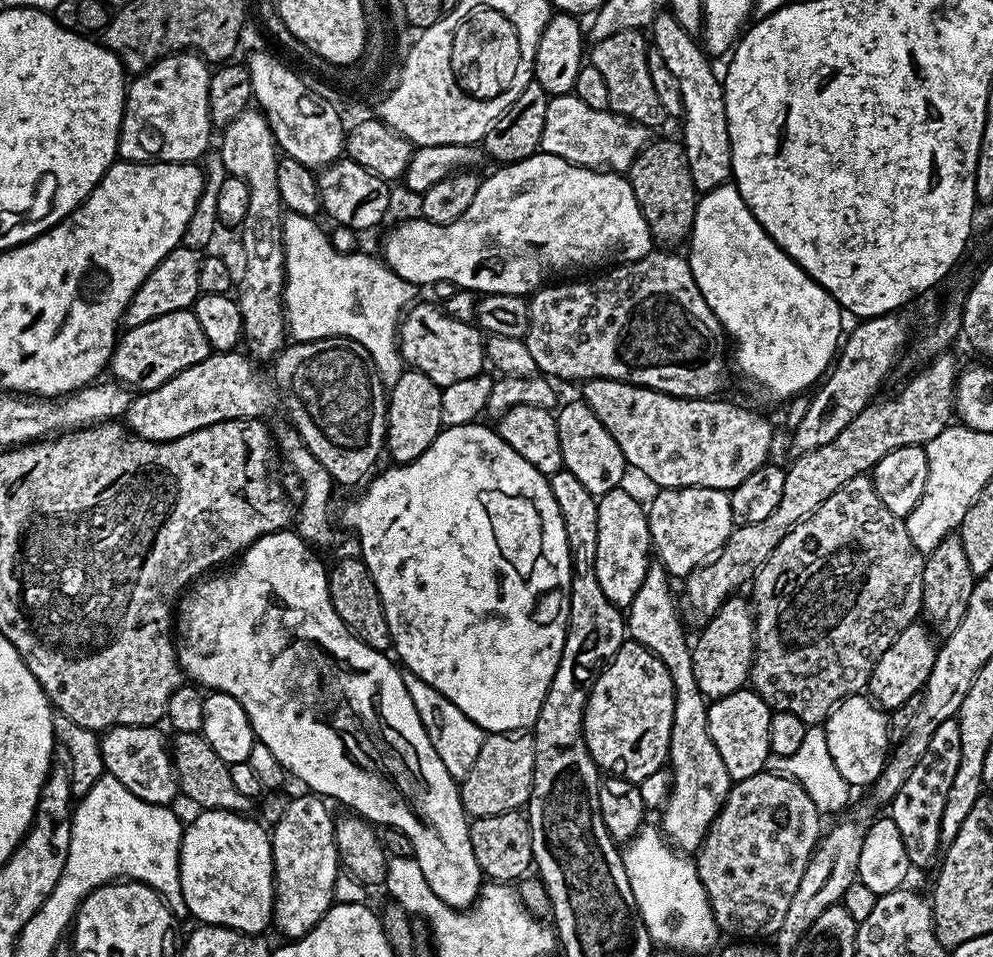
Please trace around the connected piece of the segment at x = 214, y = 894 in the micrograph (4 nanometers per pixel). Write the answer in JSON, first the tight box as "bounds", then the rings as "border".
{"bounds":[180,808,276,938],"border":[[[210,808],[195,813],[192,825],[184,830],[180,843],[180,881],[182,898],[189,913],[197,916],[201,925],[230,928],[252,938],[255,932],[264,932],[272,924],[276,897],[276,871],[272,861],[272,838],[269,829],[259,819],[238,812]]]}

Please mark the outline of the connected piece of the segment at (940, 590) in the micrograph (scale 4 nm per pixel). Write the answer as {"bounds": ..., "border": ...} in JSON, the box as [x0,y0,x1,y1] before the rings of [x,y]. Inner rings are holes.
{"bounds":[922,534,977,638],"border":[[[958,534],[942,538],[934,550],[926,553],[922,570],[922,616],[937,637],[943,638],[958,630],[958,622],[962,622],[966,614],[977,579],[970,570],[970,562],[966,559],[962,538]]]}

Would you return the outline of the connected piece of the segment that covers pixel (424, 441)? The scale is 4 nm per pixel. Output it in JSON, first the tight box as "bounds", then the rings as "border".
{"bounds":[384,370,442,465],"border":[[[406,370],[394,382],[394,386],[387,393],[388,397],[388,425],[384,435],[386,456],[393,465],[409,464],[426,450],[438,438],[442,430],[442,394],[441,387],[435,384],[426,374],[415,370]]]}

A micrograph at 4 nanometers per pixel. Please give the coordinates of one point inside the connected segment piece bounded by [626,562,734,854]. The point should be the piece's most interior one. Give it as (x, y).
(700, 783)

